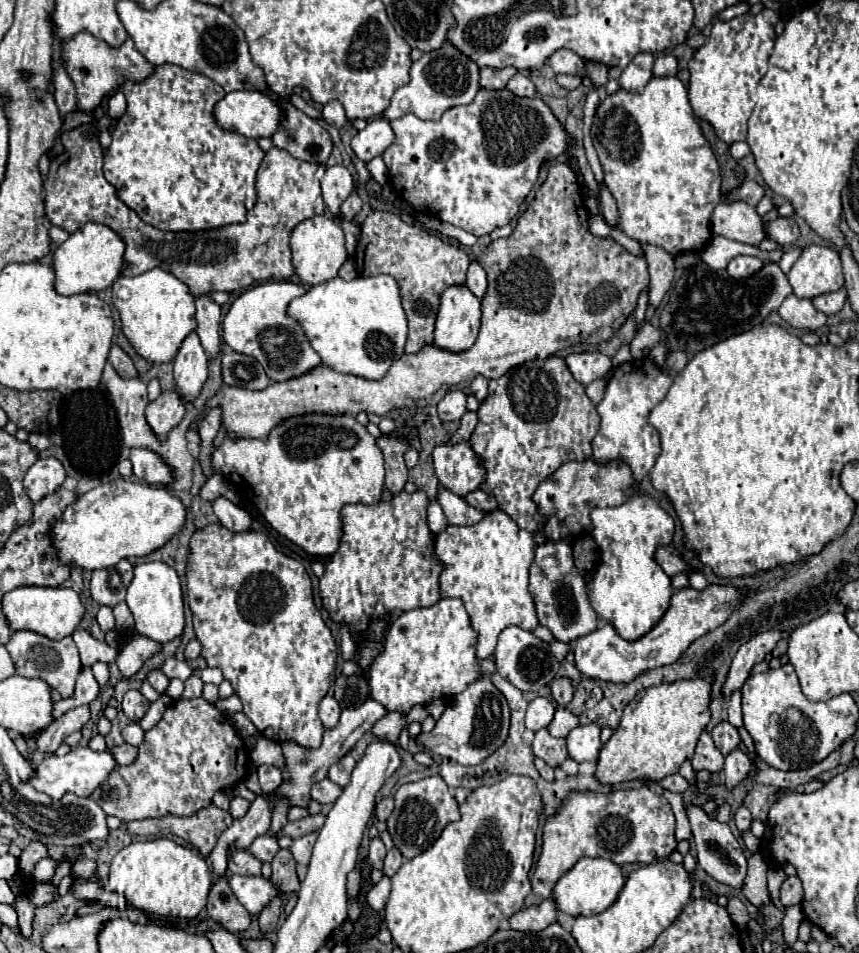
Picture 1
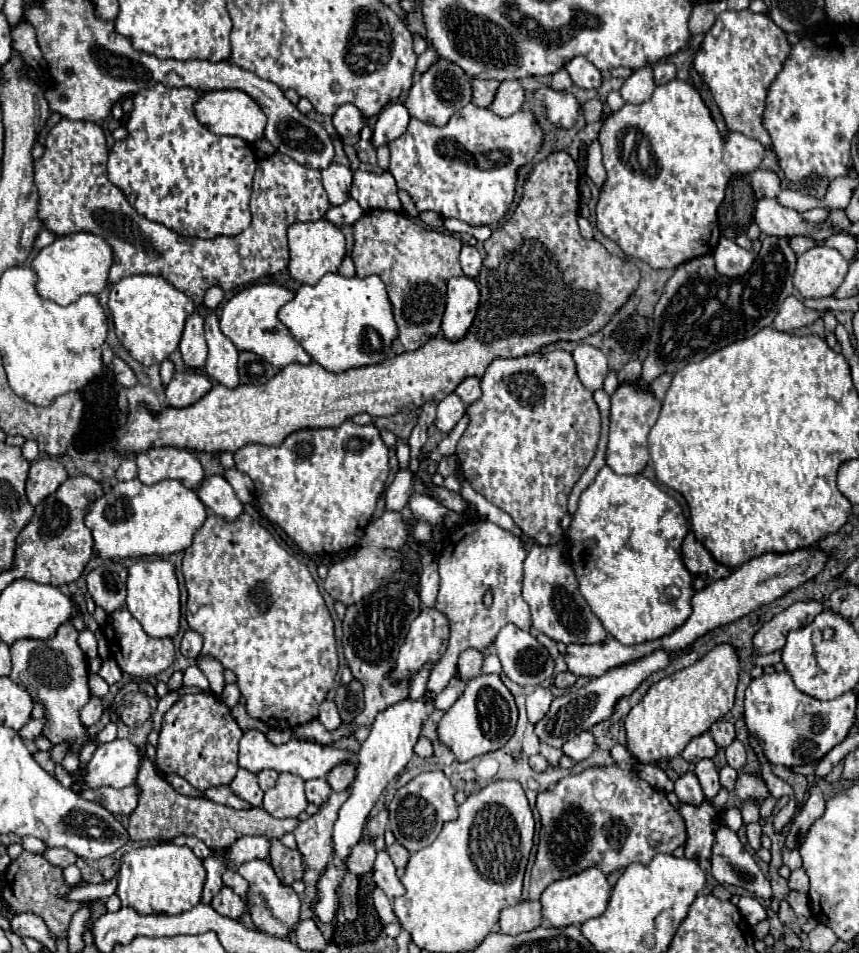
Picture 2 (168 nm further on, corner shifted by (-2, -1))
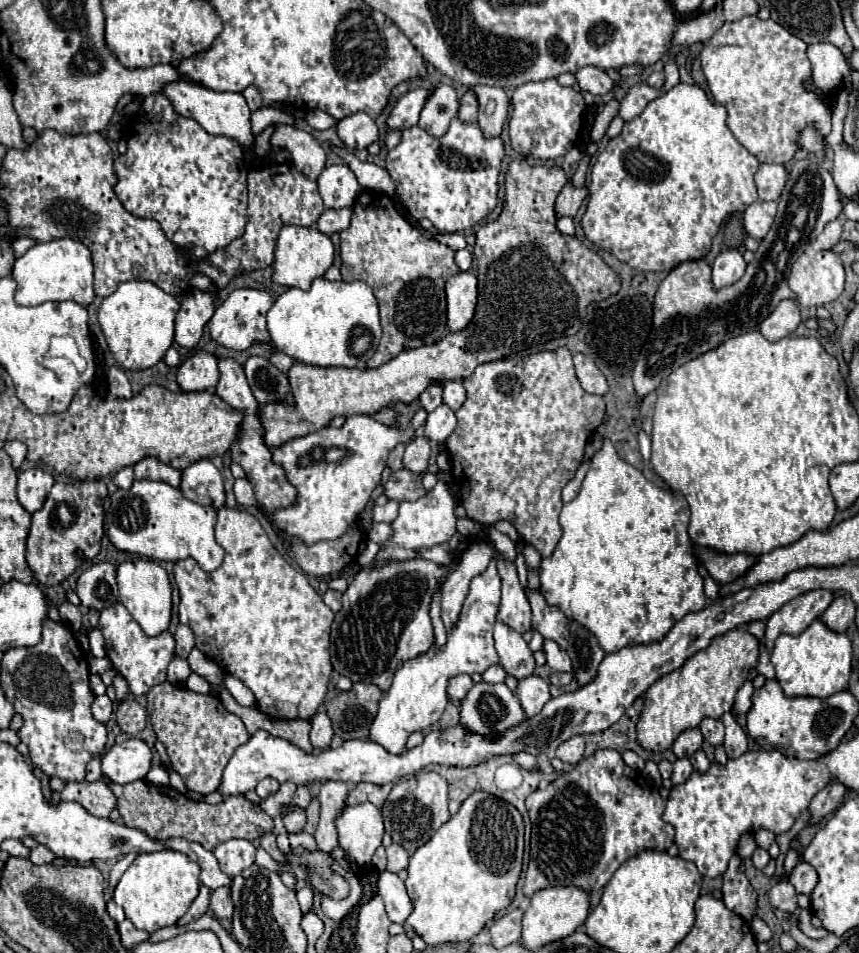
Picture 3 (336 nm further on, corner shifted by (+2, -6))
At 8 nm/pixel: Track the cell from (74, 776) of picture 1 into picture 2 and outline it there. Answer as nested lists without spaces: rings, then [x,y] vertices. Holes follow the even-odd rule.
[[[115,739],[97,747],[85,773],[85,785],[95,789],[103,785],[127,787],[137,779],[143,755],[129,739]]]

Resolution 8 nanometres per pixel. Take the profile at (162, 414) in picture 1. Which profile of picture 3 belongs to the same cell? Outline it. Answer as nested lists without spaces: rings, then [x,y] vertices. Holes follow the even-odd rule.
[[[199,352],[187,358],[177,368],[177,384],[183,392],[201,392],[213,390],[219,382],[219,368],[215,354]]]

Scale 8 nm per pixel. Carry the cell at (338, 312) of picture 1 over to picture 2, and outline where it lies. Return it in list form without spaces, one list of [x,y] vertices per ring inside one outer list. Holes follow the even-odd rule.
[[[327,273],[317,285],[301,285],[295,297],[279,309],[277,317],[311,359],[333,373],[381,363],[391,353],[391,343],[397,337],[391,303],[377,275],[359,279]]]

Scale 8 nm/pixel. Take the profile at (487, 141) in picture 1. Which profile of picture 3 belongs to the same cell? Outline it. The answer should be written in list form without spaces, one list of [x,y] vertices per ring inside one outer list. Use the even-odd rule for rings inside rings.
[[[453,118],[447,134],[441,138],[427,134],[419,126],[411,126],[409,130],[403,130],[401,142],[387,152],[385,162],[387,162],[387,172],[395,182],[397,198],[403,202],[403,206],[409,210],[409,214],[415,220],[429,218],[439,232],[463,232],[467,228],[477,226],[483,218],[487,218],[495,210],[497,192],[499,192],[497,180],[503,158],[505,158],[505,148],[499,136],[487,138],[479,128],[479,124]]]

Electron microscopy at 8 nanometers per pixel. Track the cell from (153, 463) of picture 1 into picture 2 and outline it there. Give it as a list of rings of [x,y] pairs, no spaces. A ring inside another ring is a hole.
[[[157,447],[135,457],[139,467],[139,479],[145,485],[153,485],[163,479],[177,479],[187,489],[197,489],[203,479],[203,467],[199,459],[183,449],[177,447]]]

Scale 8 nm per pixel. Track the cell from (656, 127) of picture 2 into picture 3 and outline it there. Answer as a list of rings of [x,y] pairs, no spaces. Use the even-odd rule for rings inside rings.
[[[679,82],[649,102],[635,120],[625,122],[623,132],[609,140],[591,170],[589,204],[581,220],[585,236],[631,268],[645,272],[671,272],[679,262],[705,258],[721,222],[757,200],[753,176],[761,164],[737,142],[725,118],[725,108],[711,102],[699,86]]]

